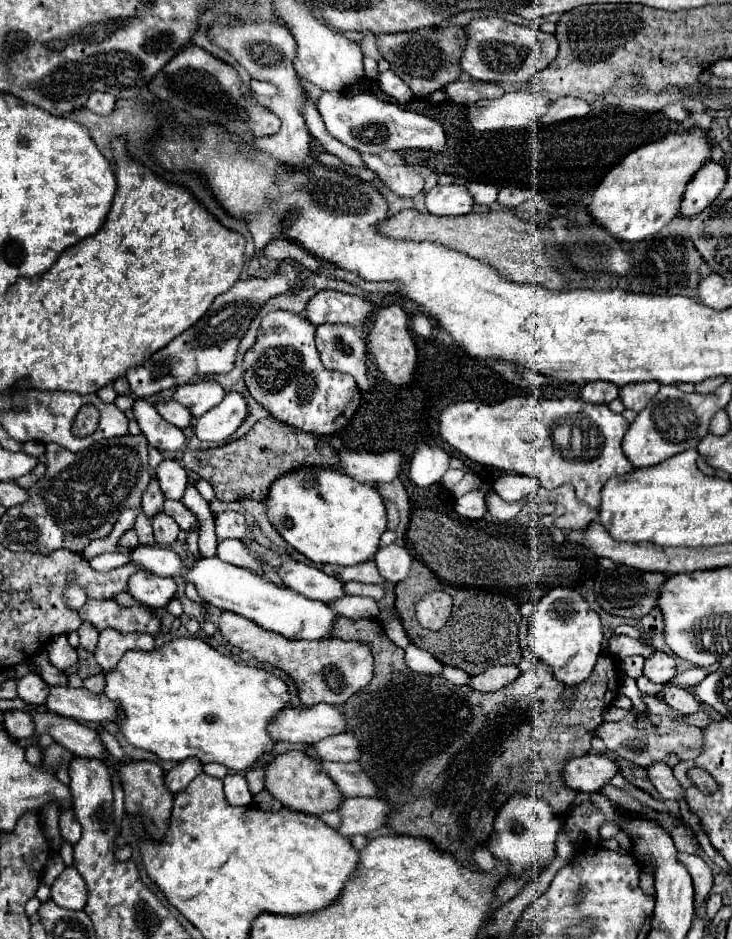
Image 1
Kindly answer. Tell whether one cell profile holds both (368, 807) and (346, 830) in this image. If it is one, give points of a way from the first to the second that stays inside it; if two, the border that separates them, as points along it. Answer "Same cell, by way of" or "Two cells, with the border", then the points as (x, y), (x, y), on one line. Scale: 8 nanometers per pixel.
Same cell, by way of (364, 821)

